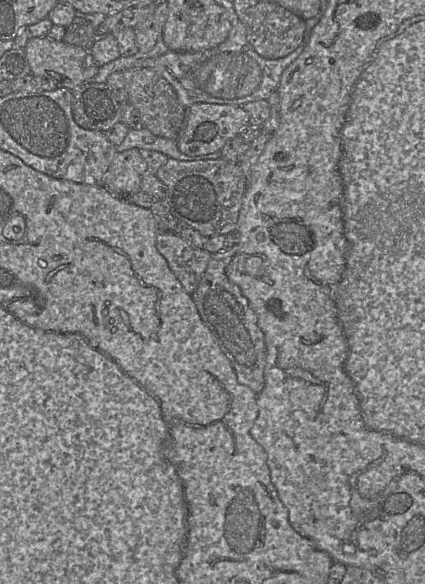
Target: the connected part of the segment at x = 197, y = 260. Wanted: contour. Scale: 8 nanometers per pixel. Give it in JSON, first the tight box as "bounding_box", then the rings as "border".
{"bounding_box":[156,232,211,294],"border":[[[159,232],[156,247],[184,290],[193,294],[208,266],[211,253],[191,246],[177,233]]]}

